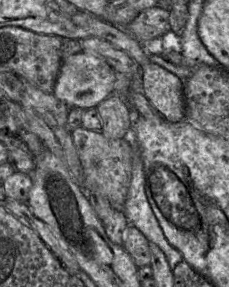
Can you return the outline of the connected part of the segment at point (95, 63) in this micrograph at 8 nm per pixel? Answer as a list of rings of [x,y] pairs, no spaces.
[[[83,51],[62,60],[52,94],[70,108],[95,108],[112,94],[116,75],[116,71],[105,60]]]

